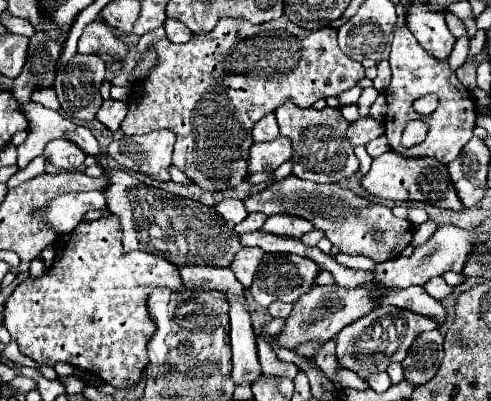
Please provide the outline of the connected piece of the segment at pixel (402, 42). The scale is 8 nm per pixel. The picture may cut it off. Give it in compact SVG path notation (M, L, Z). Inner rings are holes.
M407 26L395 30L388 60L392 77L389 88L387 88L389 110L385 116L385 136L387 136L393 152L401 152L403 156L435 156L443 164L449 164L451 160L455 160L459 156L461 148L471 140L471 136L461 136L461 82L457 80L449 62L435 60L435 56L431 56L415 40L415 36L409 32ZM427 94L437 94L439 106L433 114L421 116L413 110L413 102L421 96L427 96ZM411 120L421 120L429 126L427 138L413 148L403 148L401 134Z

